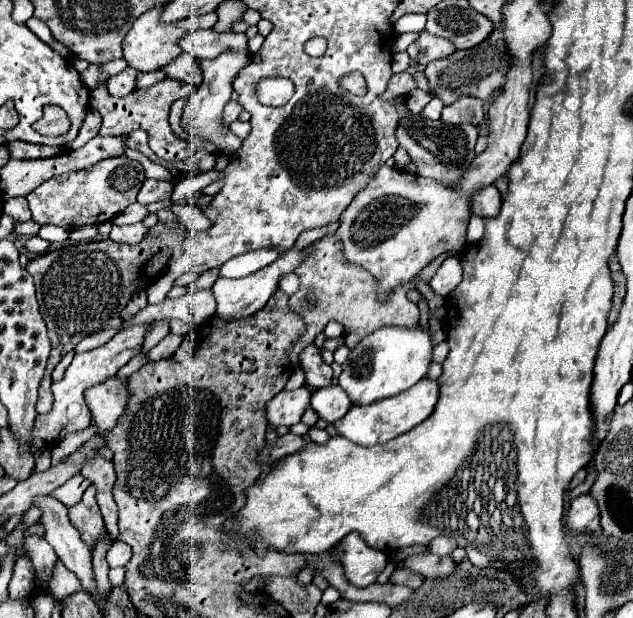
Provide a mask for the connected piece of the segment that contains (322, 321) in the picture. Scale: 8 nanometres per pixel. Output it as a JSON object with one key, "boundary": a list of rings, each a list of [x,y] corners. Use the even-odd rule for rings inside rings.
{"boundary":[[[327,234],[321,240],[313,242],[309,248],[305,248],[305,260],[299,264],[299,268],[295,270],[295,274],[299,276],[299,290],[295,294],[289,296],[289,308],[293,312],[297,312],[299,316],[305,320],[307,326],[306,333],[297,338],[293,342],[293,346],[289,348],[289,360],[293,366],[299,366],[299,354],[305,346],[309,346],[316,336],[327,326],[327,322],[337,320],[343,324],[345,332],[343,332],[343,340],[349,348],[355,348],[365,336],[373,334],[377,328],[381,326],[417,326],[419,324],[419,308],[417,304],[407,300],[407,292],[413,290],[417,286],[419,280],[429,282],[433,272],[437,272],[437,268],[441,266],[441,262],[449,256],[443,254],[437,260],[433,260],[423,272],[421,276],[417,276],[413,282],[397,288],[391,298],[387,302],[379,302],[377,300],[377,282],[373,280],[373,276],[369,276],[367,272],[363,272],[361,266],[347,262],[343,256],[343,244],[337,238],[337,234]],[[309,292],[315,292],[315,300],[311,308],[305,310],[305,304],[309,300]]]}

